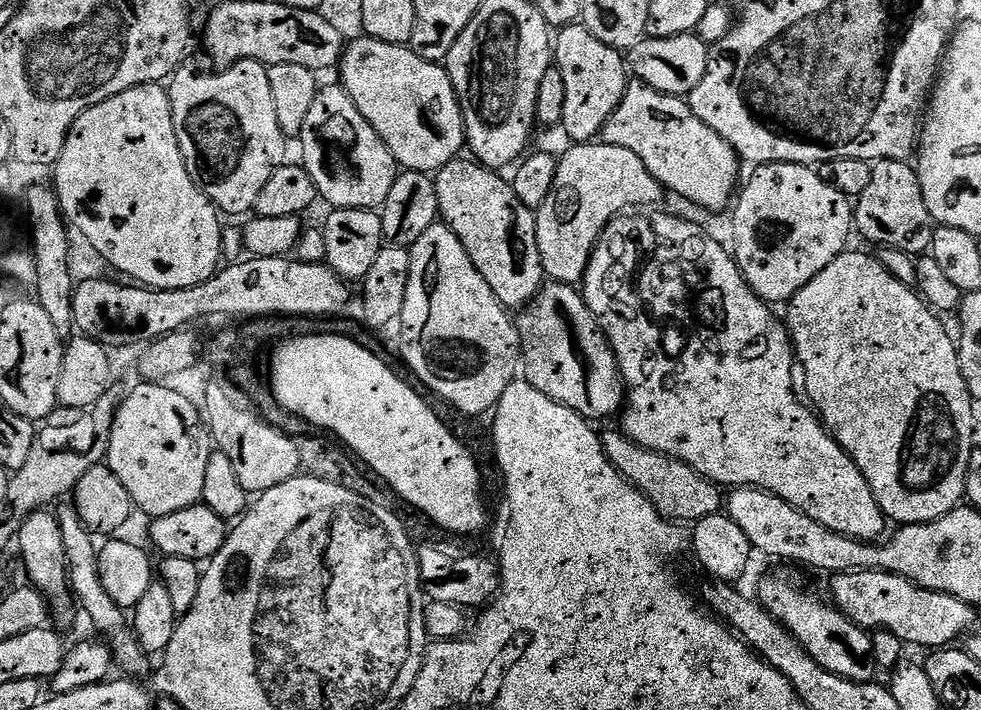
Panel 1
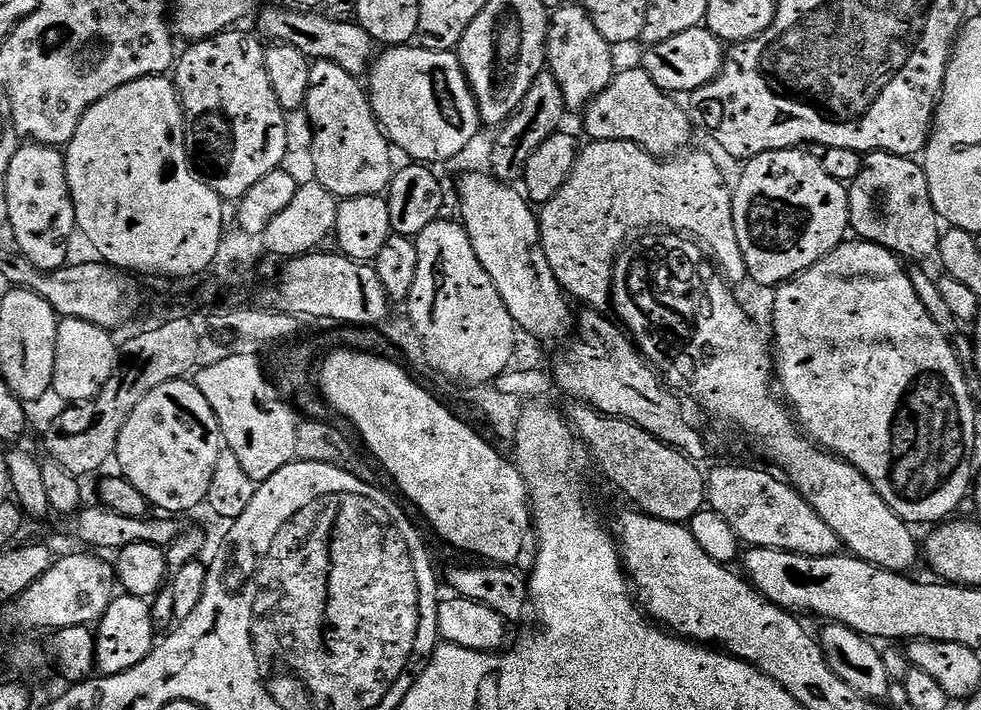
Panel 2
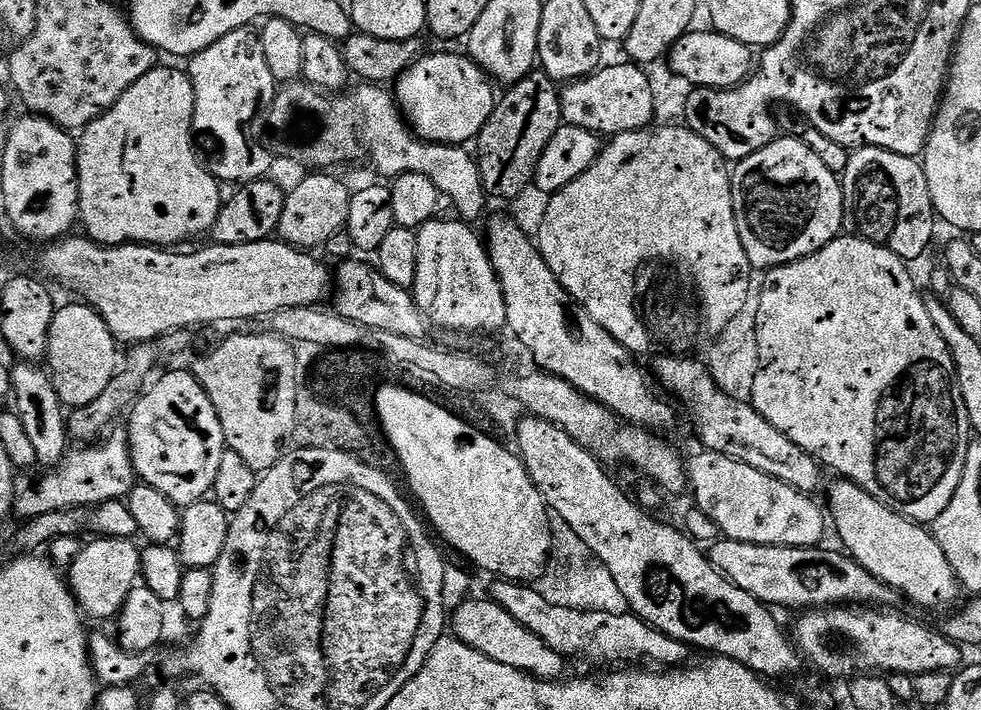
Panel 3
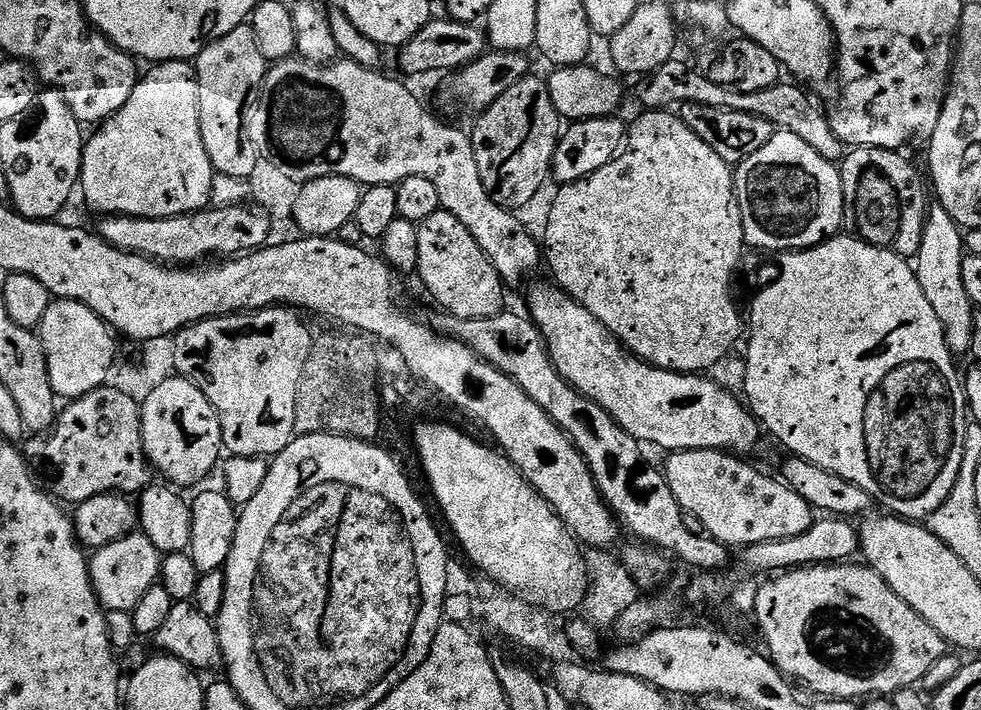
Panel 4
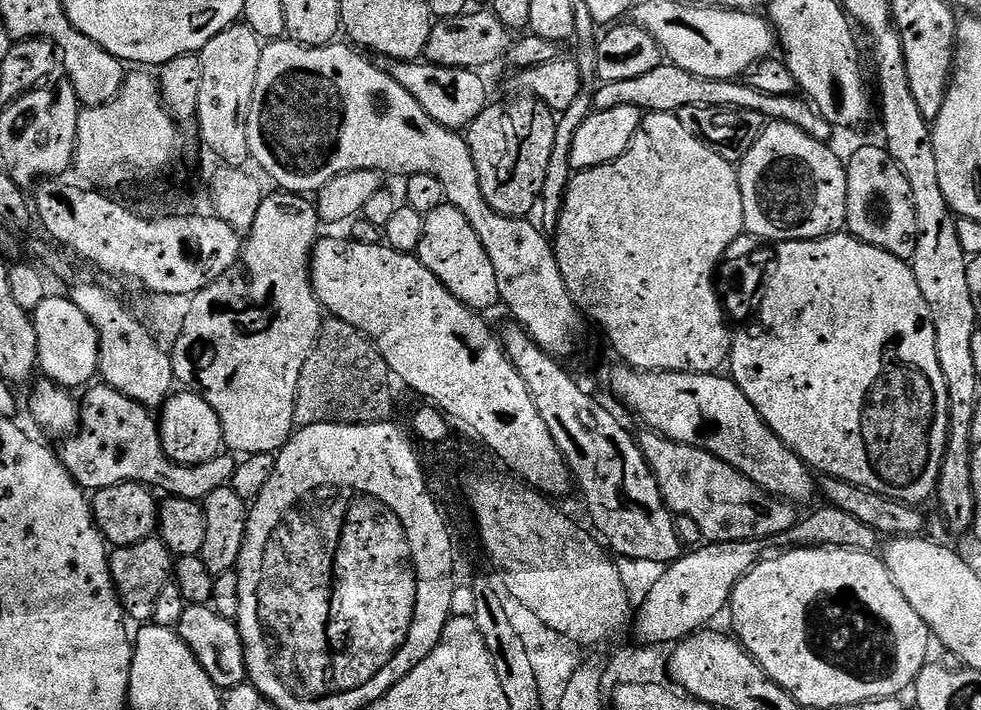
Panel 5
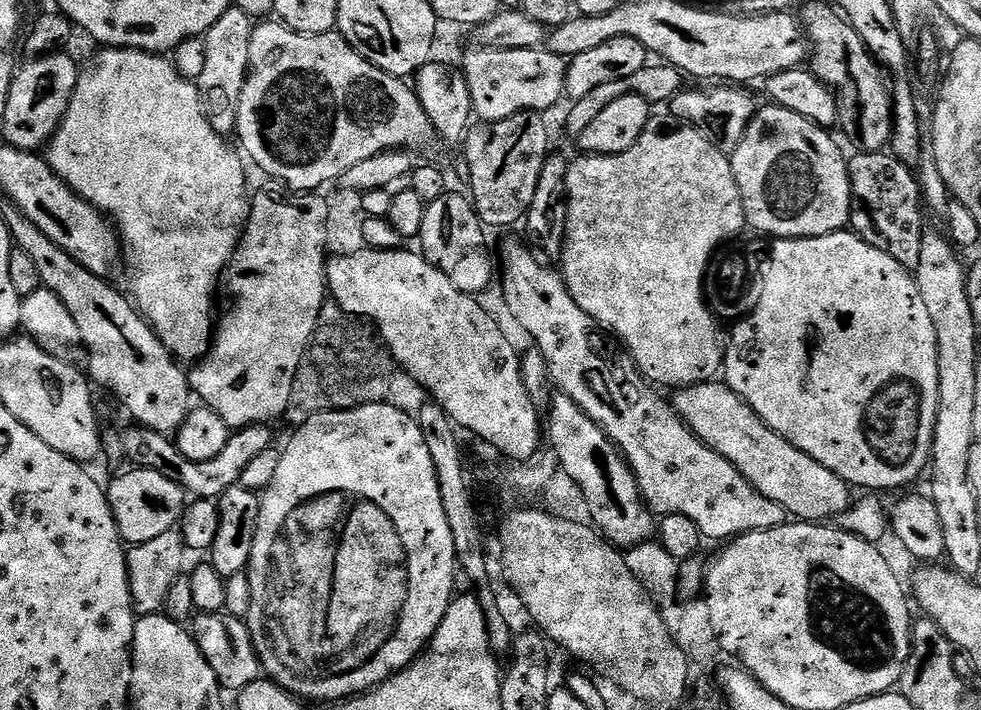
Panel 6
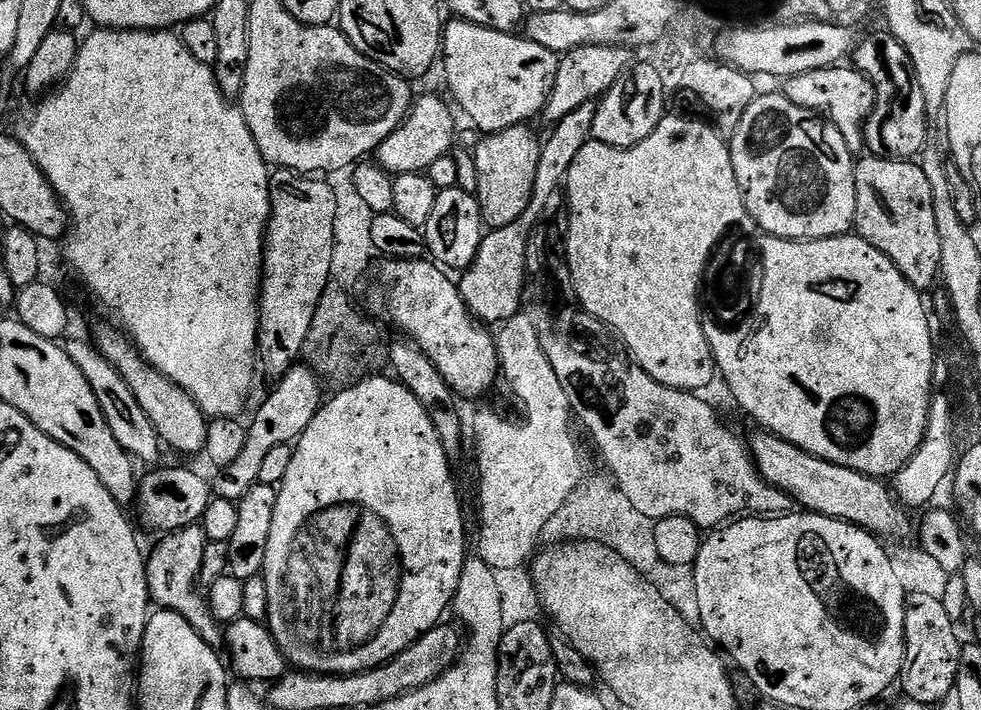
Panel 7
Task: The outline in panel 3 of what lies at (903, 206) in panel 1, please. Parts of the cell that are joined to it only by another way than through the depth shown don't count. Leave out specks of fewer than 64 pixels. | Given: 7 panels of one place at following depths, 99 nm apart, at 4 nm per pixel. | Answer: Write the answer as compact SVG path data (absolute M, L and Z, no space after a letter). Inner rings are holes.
M857 148L849 155L848 169L842 176L860 176L864 168L888 168L892 172L892 180L896 180L896 188L900 188L900 204L904 204L904 212L900 212L900 228L896 228L896 236L892 236L892 244L888 247L894 255L905 262L913 262L928 252L932 239L936 236L938 217L936 207L930 198L930 186L926 182L924 165L917 157L894 154L881 148Z

